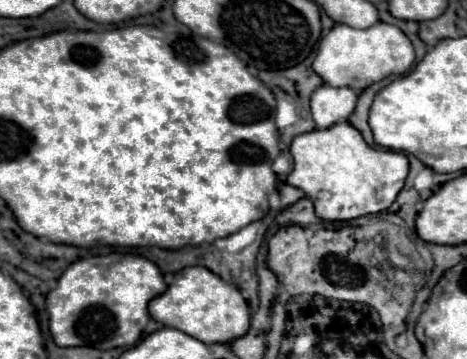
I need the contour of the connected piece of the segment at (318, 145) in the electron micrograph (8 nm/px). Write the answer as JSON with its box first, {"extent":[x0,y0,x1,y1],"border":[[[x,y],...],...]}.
{"extent":[288,121,408,221],"border":[[[346,121],[330,129],[314,129],[294,137],[290,153],[294,169],[288,175],[288,183],[302,189],[314,201],[316,215],[328,221],[350,221],[388,209],[404,189],[408,177],[406,155],[372,149],[360,131]]]}

